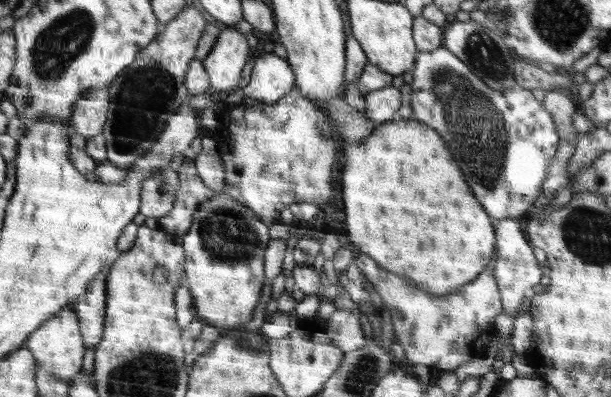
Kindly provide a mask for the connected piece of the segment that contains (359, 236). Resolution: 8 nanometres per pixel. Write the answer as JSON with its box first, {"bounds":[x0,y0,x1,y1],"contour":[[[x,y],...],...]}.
{"bounds":[342,119,497,296],"contour":[[[416,119],[400,120],[395,122],[386,122],[374,128],[372,134],[363,139],[359,144],[349,146],[345,150],[345,159],[342,170],[342,199],[344,199],[344,207],[346,207],[346,227],[348,227],[348,237],[344,241],[354,243],[358,247],[358,253],[366,253],[373,261],[380,261],[379,265],[384,265],[384,269],[392,269],[392,273],[400,273],[406,275],[410,279],[416,281],[416,285],[420,285],[420,289],[428,289],[428,293],[436,293],[436,296],[444,296],[457,292],[464,285],[475,280],[480,273],[484,272],[486,265],[492,261],[494,251],[497,251],[497,239],[494,239],[494,225],[490,221],[488,213],[484,213],[482,205],[474,199],[470,187],[466,185],[460,168],[450,151],[444,147],[444,139],[438,135],[438,131],[418,122]]]}

